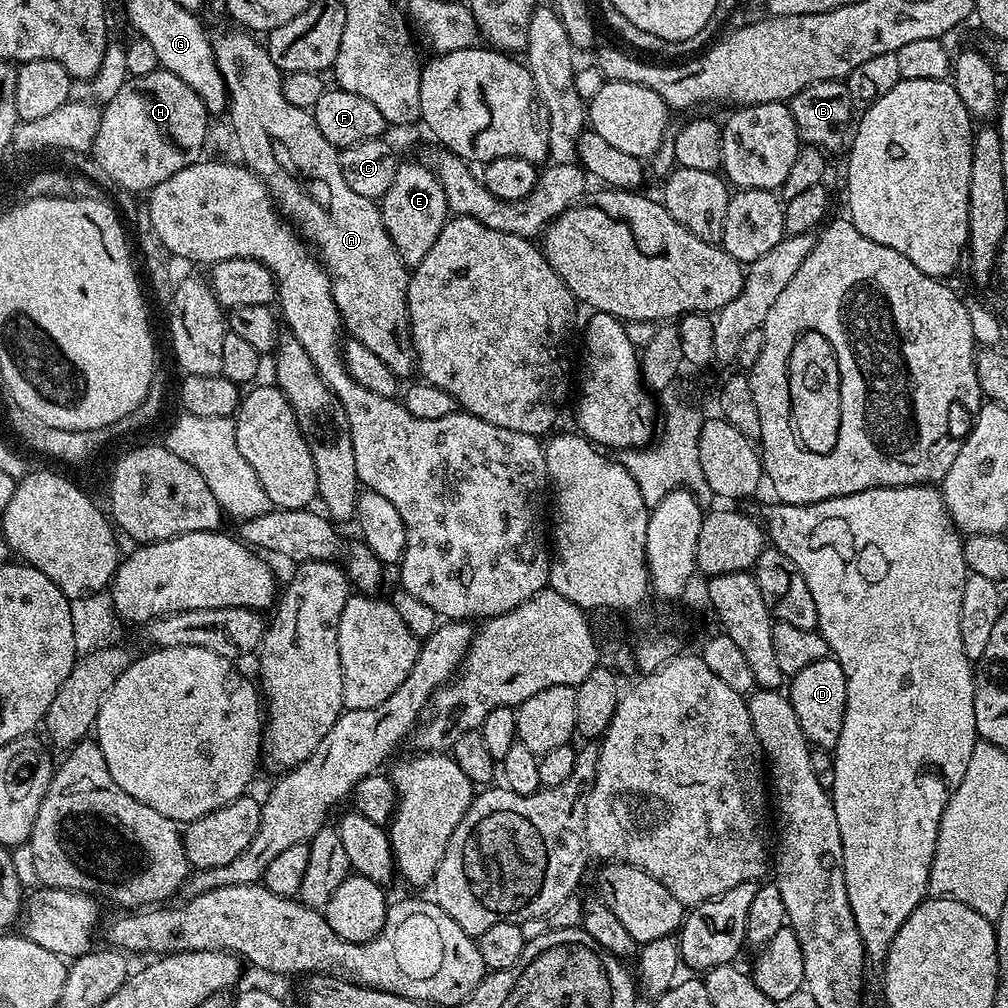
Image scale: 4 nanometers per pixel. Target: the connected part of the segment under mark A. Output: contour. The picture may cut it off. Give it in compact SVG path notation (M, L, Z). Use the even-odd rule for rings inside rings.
M232 30L236 32L224 32L220 37L215 37L212 40L212 49L214 50L214 58L218 70L222 74L222 82L228 91L228 106L226 116L232 119L232 132L236 135L236 144L240 147L239 159L250 169L255 176L260 177L262 183L268 187L268 193L272 196L273 201L281 213L289 221L294 222L295 227L302 233L303 239L318 253L318 259L324 265L328 272L328 277L332 280L332 297L340 311L342 328L351 339L362 342L362 346L378 354L378 358L382 358L382 362L386 362L386 366L390 366L390 370L397 378L405 378L411 372L417 371L416 367L416 351L412 348L412 327L410 326L410 318L408 317L408 277L410 275L409 265L402 262L402 258L398 254L398 250L394 246L394 242L390 242L390 234L386 230L386 226L382 222L382 214L377 201L370 198L362 198L362 194L357 194L352 187L346 186L346 178L342 178L342 166L340 165L340 153L338 149L330 142L326 142L326 138L322 134L322 130L318 130L318 122L314 122L311 111L299 109L293 103L286 102L286 97L282 94L282 82L284 77L278 66L274 66L274 62L270 62L270 54L267 47L263 43L260 44L255 35L247 30Z

